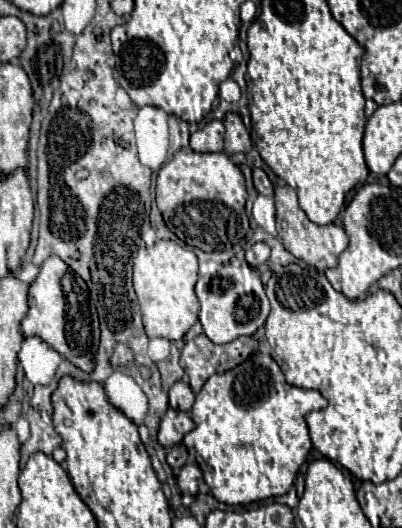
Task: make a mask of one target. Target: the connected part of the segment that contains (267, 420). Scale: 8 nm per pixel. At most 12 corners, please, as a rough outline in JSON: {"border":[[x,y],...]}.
{"border":[[255,352],[211,376],[183,438],[229,506],[283,496],[321,392]]}

